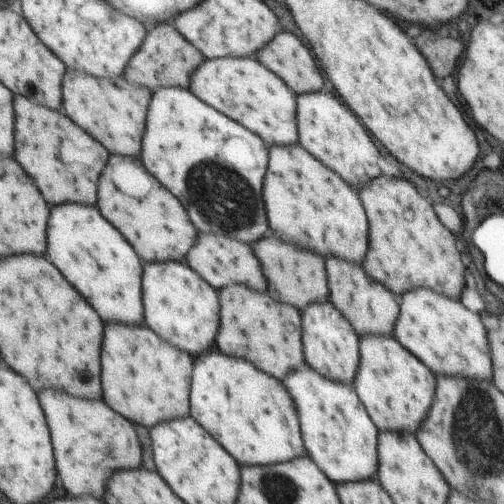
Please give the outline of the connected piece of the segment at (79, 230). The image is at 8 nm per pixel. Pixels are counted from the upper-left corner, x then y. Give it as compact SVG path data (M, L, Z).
M58 204L52 206L54 216L50 216L50 252L48 260L54 260L62 272L66 272L68 280L80 288L80 292L98 308L102 320L110 322L126 322L126 324L142 324L142 292L140 292L140 278L142 278L142 262L136 256L134 248L126 242L126 238L98 212L94 206L82 204Z

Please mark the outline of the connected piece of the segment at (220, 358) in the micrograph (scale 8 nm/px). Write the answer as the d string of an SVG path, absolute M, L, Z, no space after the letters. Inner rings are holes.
M218 348L193 359L191 415L210 436L215 437L238 461L240 466L272 467L304 454L298 430L298 412L284 384L258 370L249 360L232 358Z

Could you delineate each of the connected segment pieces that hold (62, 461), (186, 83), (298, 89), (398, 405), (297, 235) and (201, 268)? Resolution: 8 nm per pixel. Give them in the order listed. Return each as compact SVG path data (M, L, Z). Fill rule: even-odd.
M40 390L40 406L50 416L54 428L54 452L58 452L58 476L70 496L98 496L104 494L104 484L112 470L144 468L142 448L136 428L102 400L84 400L58 390Z
M171 22L157 24L152 30L146 29L146 34L141 50L126 64L126 80L129 80L130 84L148 88L151 93L156 92L158 88L185 88L190 91L194 70L205 61L201 49L194 48Z
M283 29L255 56L270 72L280 76L294 96L322 92L324 79L312 53L294 34Z
M362 336L359 348L360 364L354 378L354 390L358 393L362 408L366 408L370 420L376 424L378 434L382 430L398 430L416 436L434 402L434 374L422 364L422 360L414 358L412 352L402 348L402 344L394 336Z
M300 143L269 147L264 200L270 230L278 240L294 244L294 248L298 242L300 248L316 252L324 262L328 256L338 256L346 262L363 264L369 226L361 196L320 160L314 160Z
M202 232L198 235L198 244L194 244L193 250L186 255L186 260L190 268L205 277L219 292L230 285L246 285L256 292L267 292L268 282L266 282L265 270L262 269L261 261L253 252L252 246L234 240L229 235Z

